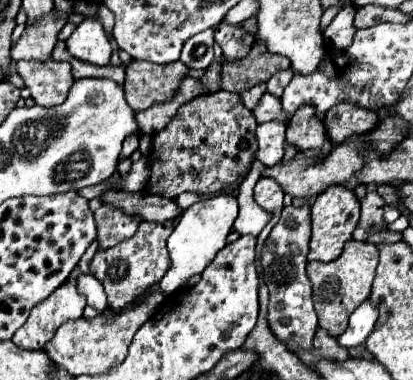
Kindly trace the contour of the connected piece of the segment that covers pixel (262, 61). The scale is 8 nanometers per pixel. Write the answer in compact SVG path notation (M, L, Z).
M256 41L248 57L240 59L240 63L224 63L222 65L222 89L232 93L242 93L258 83L266 83L272 71L288 69L290 59L284 55L268 53L264 43Z

